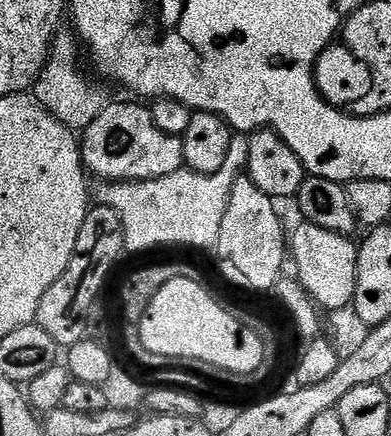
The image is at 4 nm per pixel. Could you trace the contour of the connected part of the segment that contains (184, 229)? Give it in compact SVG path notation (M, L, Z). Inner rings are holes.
M246 135L231 137L229 158L217 174L197 174L184 167L165 178L134 182L103 182L99 187L98 203L117 210L125 230L125 248L130 252L147 252L150 248L167 248L170 244L184 244L187 248L207 248L218 245L221 218L229 206L233 182L244 175L249 158L249 139Z

